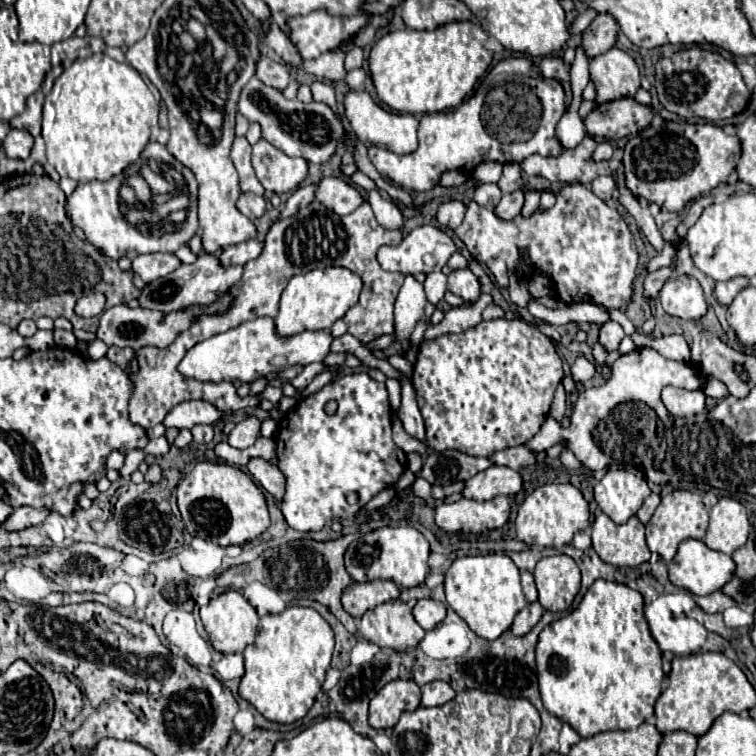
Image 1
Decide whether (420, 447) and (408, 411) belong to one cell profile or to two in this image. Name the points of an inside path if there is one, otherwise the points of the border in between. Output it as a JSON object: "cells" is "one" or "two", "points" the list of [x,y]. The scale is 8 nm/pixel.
{"cells":"two","points":[[394,416],[397,417],[398,420],[401,420],[404,430],[408,434],[410,434],[410,436],[413,436],[415,439],[425,441]]}

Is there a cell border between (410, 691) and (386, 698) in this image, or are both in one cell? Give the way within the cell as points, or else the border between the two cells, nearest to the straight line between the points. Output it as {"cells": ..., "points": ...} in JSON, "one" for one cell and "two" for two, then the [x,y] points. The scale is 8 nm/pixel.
{"cells":"one","points":[[397,688]]}

